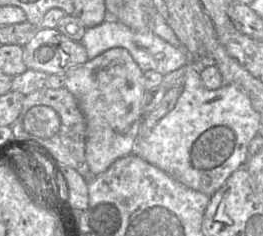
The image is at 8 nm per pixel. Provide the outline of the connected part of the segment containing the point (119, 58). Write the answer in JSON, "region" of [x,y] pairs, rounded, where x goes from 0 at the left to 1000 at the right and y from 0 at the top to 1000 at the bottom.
{"region":[[[422,203],[251,314],[247,373],[289,415],[327,517],[323,661],[357,742],[395,733],[445,674],[506,648],[548,479],[544,314],[471,203]]]}

